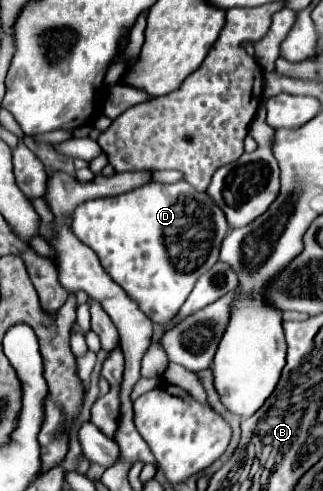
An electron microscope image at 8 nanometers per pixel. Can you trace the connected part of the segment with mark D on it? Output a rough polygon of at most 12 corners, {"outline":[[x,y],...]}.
{"outline":[[186,180],[82,202],[70,230],[164,324],[230,226]]}

